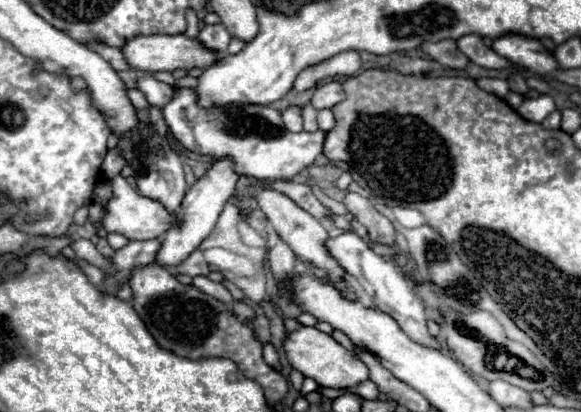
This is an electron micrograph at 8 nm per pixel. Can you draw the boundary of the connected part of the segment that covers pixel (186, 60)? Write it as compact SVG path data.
M150 34L150 36L134 36L130 40L126 40L126 44L120 48L120 52L124 54L124 60L128 62L130 68L134 70L142 70L142 72L172 72L176 68L208 68L210 64L216 62L216 54L206 50L198 40L190 40L184 34L178 36L166 36L166 34Z

